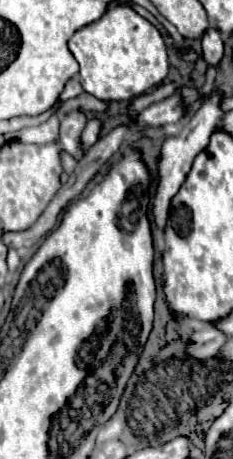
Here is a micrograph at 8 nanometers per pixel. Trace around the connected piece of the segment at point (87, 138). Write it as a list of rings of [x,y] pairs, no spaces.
[[[89,120],[89,122],[87,122],[85,130],[81,132],[81,144],[79,144],[81,150],[83,150],[83,154],[97,142],[99,130],[101,130],[101,122],[99,122],[99,120]]]

